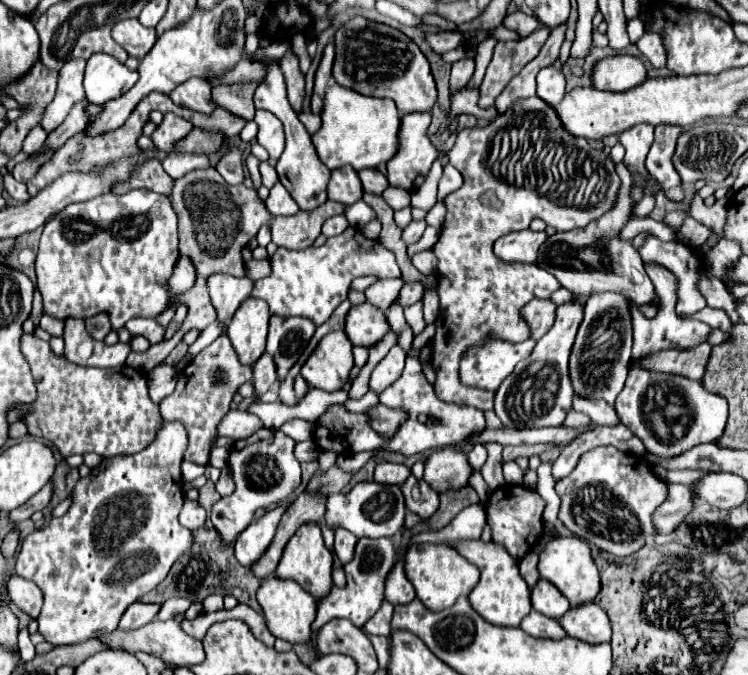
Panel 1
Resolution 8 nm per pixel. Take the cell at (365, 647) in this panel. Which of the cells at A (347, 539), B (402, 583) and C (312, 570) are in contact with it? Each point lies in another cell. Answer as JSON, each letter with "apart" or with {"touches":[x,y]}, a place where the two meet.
{"A":"apart","B":"apart","C":"apart"}

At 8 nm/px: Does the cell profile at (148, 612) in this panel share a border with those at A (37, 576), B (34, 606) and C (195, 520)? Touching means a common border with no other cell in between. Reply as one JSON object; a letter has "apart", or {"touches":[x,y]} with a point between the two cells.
{"A":{"touches":[125,611]},"B":"apart","C":"apart"}

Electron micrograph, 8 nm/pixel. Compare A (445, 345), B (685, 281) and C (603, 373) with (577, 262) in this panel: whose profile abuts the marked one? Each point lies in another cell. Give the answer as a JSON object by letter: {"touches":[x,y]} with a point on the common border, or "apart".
{"A":{"touches":[600,216]},"B":{"touches":[640,256]},"C":{"touches":[609,290]}}

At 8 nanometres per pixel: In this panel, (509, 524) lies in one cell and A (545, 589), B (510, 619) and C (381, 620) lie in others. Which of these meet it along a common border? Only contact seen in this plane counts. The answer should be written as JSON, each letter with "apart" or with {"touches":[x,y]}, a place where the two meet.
{"A":"apart","B":{"touches":[505,550]},"C":"apart"}

